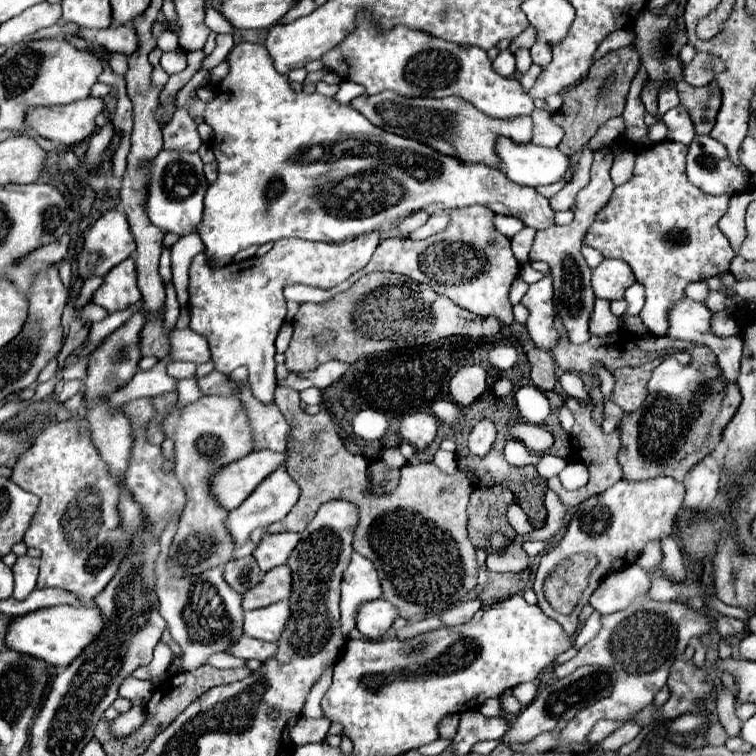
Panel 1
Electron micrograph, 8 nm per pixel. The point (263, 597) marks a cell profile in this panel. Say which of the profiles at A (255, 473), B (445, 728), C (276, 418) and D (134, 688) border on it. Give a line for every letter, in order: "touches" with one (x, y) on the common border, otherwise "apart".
A: apart
B: apart
C: apart
D: apart

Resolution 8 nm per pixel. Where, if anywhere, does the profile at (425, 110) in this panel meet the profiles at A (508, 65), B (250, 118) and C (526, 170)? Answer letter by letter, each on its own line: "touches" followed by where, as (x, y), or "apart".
A: apart
B: touches (420, 142)
C: touches (512, 142)

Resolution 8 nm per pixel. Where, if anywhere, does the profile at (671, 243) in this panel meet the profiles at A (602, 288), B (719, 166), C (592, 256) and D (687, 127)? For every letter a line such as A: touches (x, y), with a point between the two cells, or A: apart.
A: touches (626, 262)
B: touches (696, 185)
C: touches (595, 248)
D: touches (678, 142)

